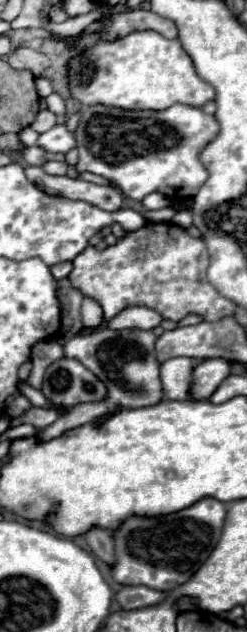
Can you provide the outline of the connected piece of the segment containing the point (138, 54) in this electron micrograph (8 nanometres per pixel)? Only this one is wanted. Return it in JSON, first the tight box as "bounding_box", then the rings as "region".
{"bounding_box":[69,31,215,111],"region":[[[133,31],[115,41],[97,41],[93,47],[81,51],[69,61],[69,93],[83,105],[111,105],[121,109],[151,109],[161,111],[169,105],[183,103],[191,107],[203,107],[207,101],[213,101],[215,89],[203,81],[193,67],[191,57],[181,47],[179,39],[165,39],[157,31]]]}

